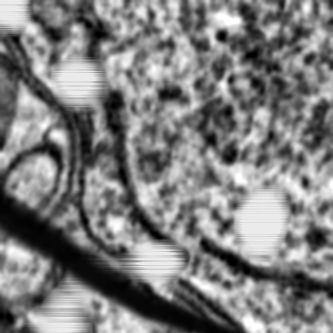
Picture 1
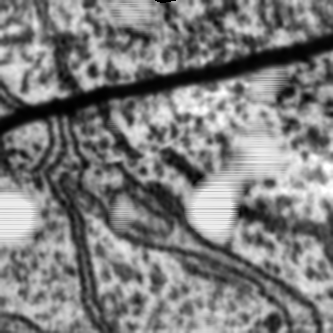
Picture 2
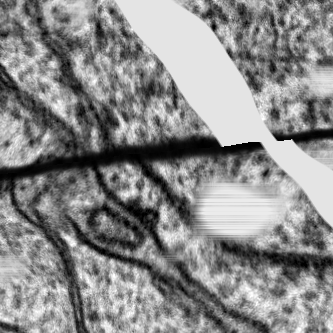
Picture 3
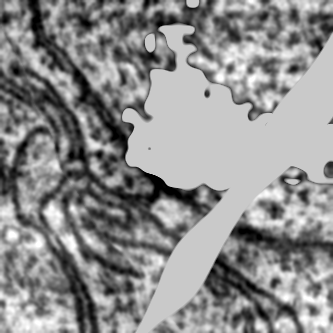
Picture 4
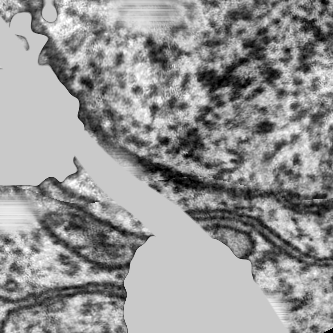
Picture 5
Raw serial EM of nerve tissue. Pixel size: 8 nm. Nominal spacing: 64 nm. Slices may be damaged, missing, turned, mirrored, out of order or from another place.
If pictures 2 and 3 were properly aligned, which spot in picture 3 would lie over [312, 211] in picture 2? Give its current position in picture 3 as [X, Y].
[270, 236]

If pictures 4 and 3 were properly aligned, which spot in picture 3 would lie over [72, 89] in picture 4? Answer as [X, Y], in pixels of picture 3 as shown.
[92, 142]

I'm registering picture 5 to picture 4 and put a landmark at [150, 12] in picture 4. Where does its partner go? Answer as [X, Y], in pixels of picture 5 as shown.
[303, 85]

